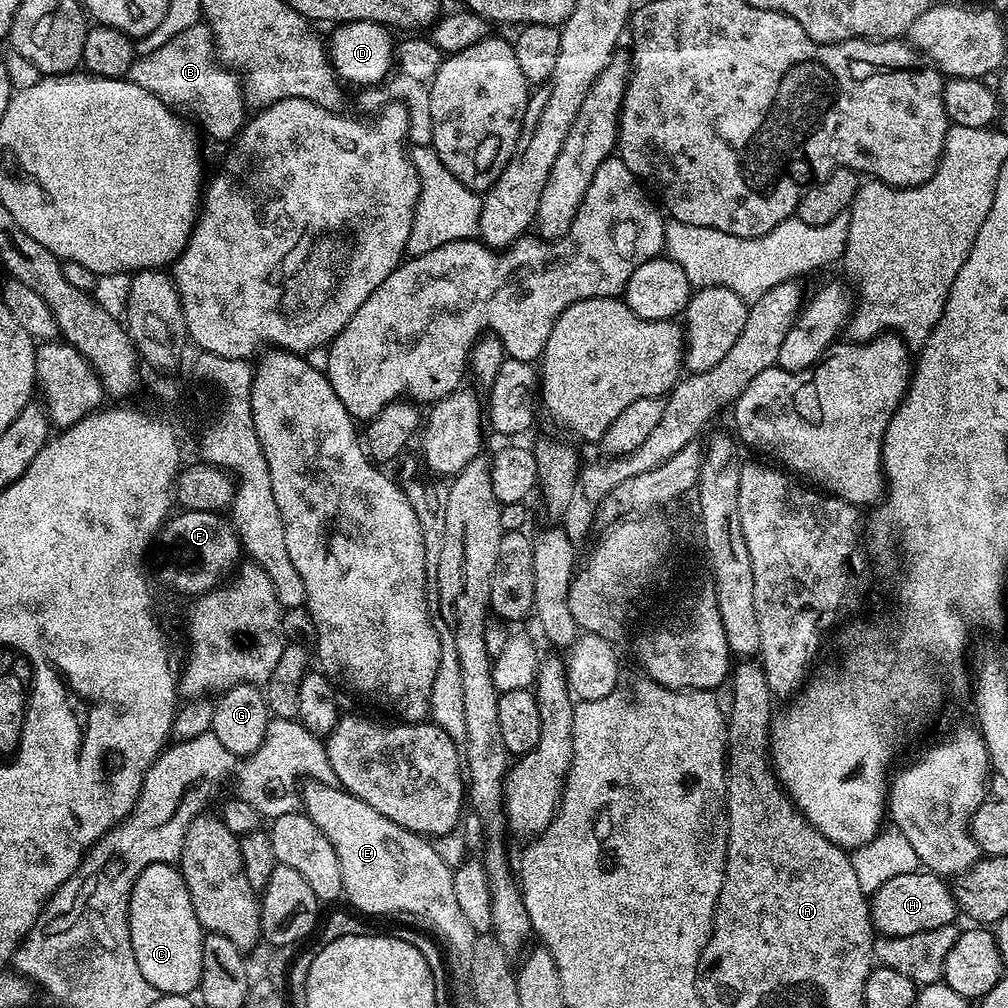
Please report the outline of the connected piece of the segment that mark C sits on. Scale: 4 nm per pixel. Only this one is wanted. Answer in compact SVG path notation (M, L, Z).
M151 864L150 866L146 866L146 870L142 870L142 874L138 874L138 878L134 882L132 893L128 899L128 921L130 922L130 942L134 946L134 958L138 958L138 970L142 970L142 978L146 978L146 982L150 982L150 986L154 986L156 993L165 996L188 996L195 993L200 986L202 942L206 933L204 927L198 922L198 914L194 914L194 902L190 902L190 890L182 878L179 867L171 864Z

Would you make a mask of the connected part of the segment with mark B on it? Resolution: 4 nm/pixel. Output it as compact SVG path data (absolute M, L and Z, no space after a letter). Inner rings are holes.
M207 23L194 24L154 52L135 58L126 78L136 86L149 90L169 106L200 102L201 108L206 111L202 124L214 140L227 141L226 143L233 141L246 123L248 112L241 77L219 64L215 55L212 32Z

